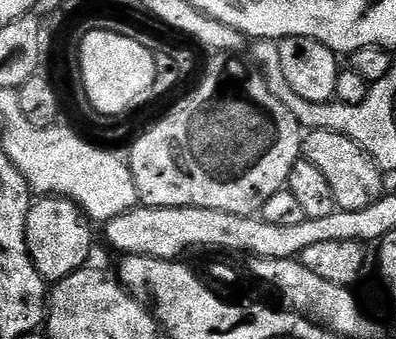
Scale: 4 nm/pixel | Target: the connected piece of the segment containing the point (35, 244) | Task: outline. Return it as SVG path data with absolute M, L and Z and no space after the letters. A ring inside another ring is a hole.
M51 195L35 198L31 202L26 218L26 244L34 267L47 284L56 284L91 262L90 250L94 247L94 235L90 227L91 220L68 197Z

